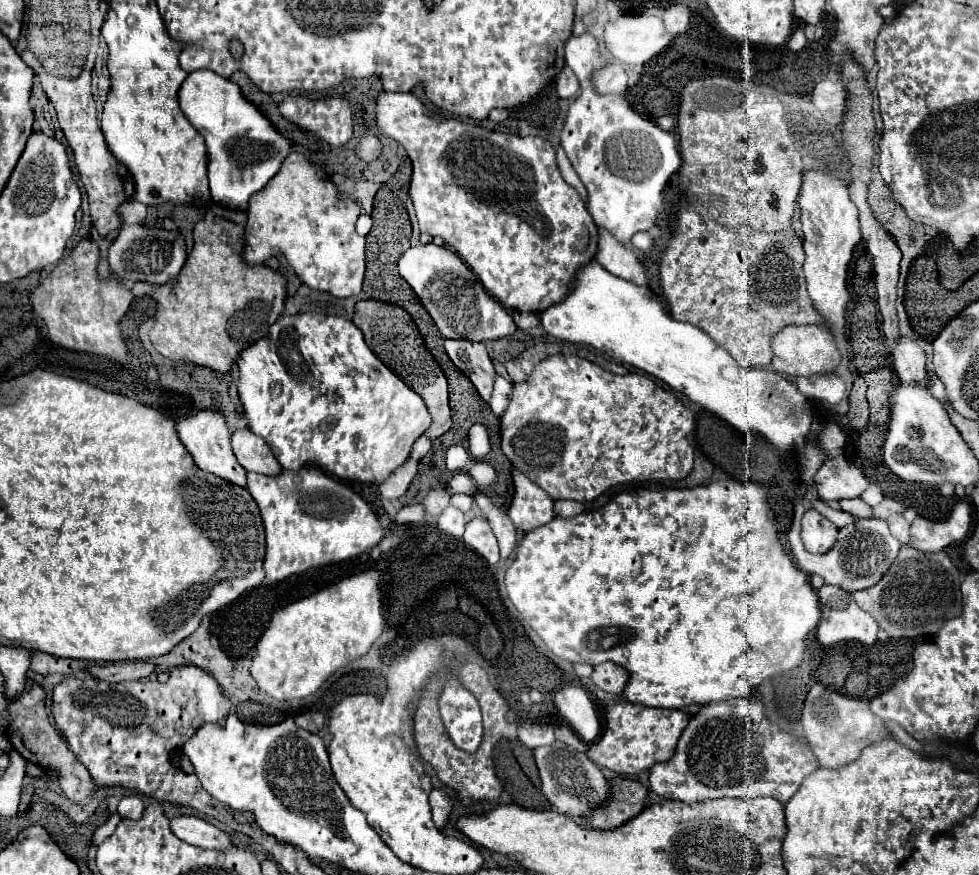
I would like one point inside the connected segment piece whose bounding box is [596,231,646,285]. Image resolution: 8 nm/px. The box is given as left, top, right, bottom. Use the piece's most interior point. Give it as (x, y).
(619, 260)

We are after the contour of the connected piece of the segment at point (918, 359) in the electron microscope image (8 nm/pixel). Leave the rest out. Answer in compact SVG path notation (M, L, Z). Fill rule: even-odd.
M900 335L892 345L894 371L900 381L924 381L926 379L926 353L918 347L916 341Z

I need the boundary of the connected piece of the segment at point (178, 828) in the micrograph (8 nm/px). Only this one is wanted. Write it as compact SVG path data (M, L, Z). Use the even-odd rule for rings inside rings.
M180 815L180 817L172 817L170 819L170 829L172 833L190 843L190 845L198 845L202 849L228 849L232 845L230 837L220 831L218 827L206 823L204 819L196 817L196 815Z

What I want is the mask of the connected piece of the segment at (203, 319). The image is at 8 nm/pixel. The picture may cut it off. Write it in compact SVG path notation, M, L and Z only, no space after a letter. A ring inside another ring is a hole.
M212 203L204 219L196 223L194 227L194 249L188 255L186 265L182 267L182 273L178 273L178 277L174 277L174 281L168 281L166 285L136 283L132 287L132 293L136 297L150 295L158 303L158 309L154 315L156 323L150 331L150 341L160 355L172 361L208 367L218 373L228 373L238 353L248 349L262 335L268 335L270 325L274 325L276 319L280 317L284 309L284 299L286 299L286 281L282 277L282 285L280 285L280 273L272 271L270 267L264 267L264 265L250 267L242 263L240 251L242 251L244 225L246 225L244 211L232 211L218 203Z

